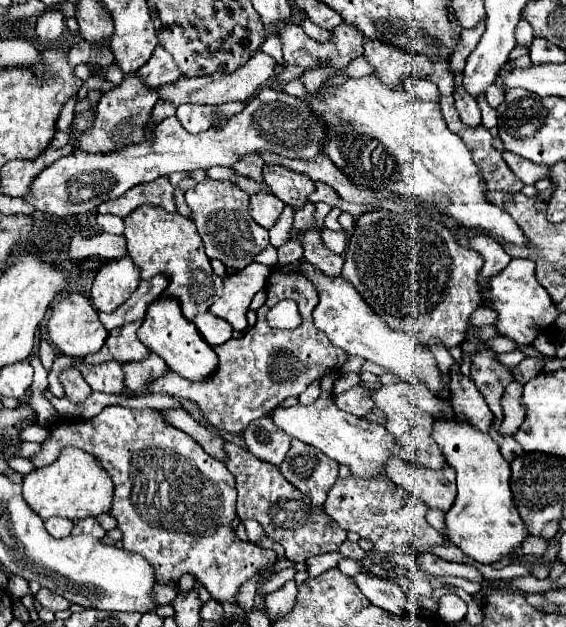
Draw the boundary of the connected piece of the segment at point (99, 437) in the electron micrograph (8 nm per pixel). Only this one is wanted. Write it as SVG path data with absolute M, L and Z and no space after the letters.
M106 406L98 416L90 420L60 420L50 428L50 438L42 444L42 450L30 460L36 468L48 466L66 446L86 450L100 462L108 476L112 476L114 498L108 514L114 516L118 528L122 530L124 550L144 556L152 564L158 584L170 584L180 580L184 574L192 574L210 592L212 600L220 604L238 604L236 596L242 584L278 560L274 550L260 548L254 542L242 542L236 536L232 528L232 520L236 516L236 488L234 476L224 466L224 462L214 460L200 448L196 440L166 424L158 412Z

